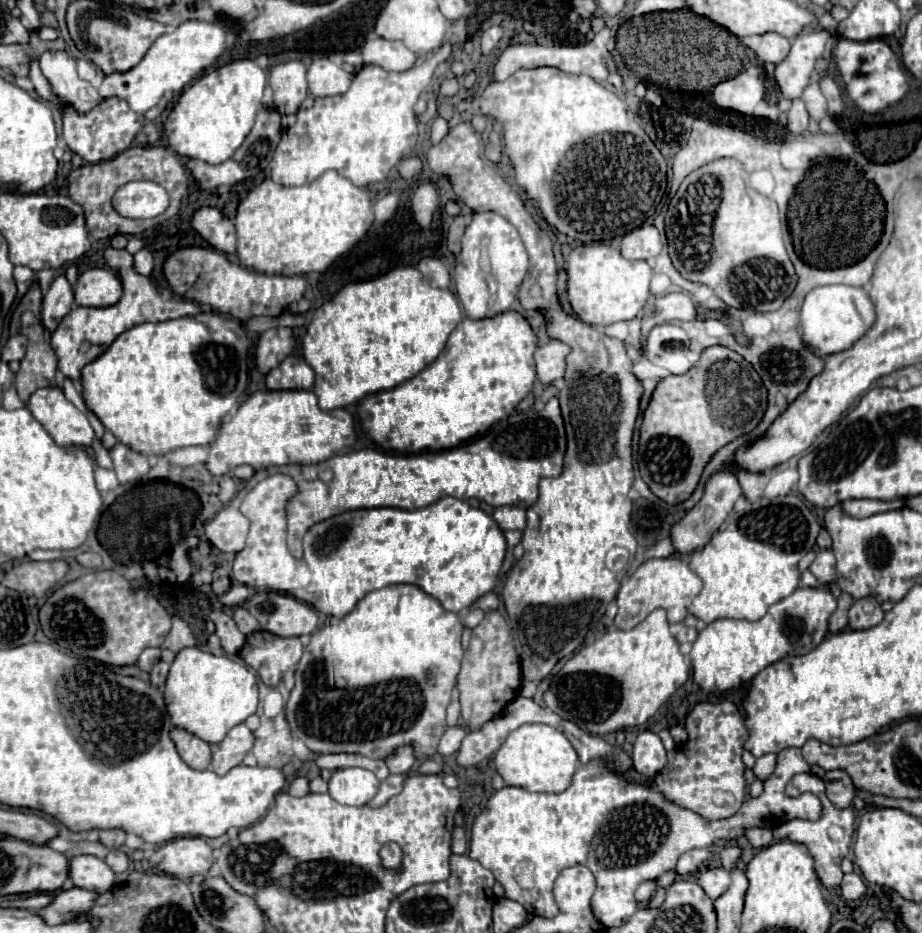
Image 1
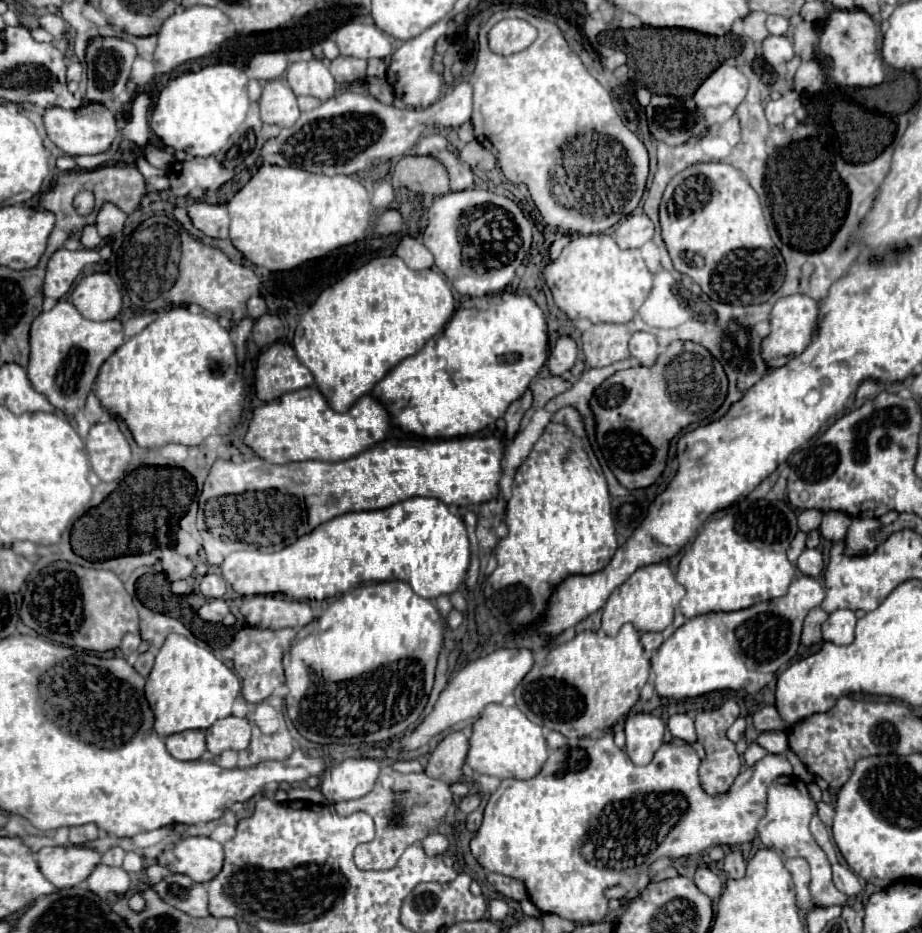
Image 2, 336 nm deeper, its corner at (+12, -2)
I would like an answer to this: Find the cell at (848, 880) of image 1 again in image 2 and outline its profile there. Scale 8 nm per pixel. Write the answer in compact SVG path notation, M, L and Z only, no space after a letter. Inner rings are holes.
M841 864L833 866L833 884L837 886L837 890L841 890L847 896L855 896L861 892L859 878L847 866L841 866Z

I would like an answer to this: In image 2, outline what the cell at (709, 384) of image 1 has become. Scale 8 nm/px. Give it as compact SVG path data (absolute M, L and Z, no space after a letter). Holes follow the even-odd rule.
M677 340L647 368L629 368L607 378L591 398L597 418L597 442L617 476L629 488L639 490L655 484L667 464L671 440L689 424L711 418L727 398L729 380L719 360L695 342Z

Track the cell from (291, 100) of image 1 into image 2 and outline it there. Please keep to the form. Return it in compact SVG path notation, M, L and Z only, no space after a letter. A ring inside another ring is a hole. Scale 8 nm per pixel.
M269 80L263 86L259 106L261 106L261 120L267 124L287 128L293 126L295 120L299 118L297 96L283 80Z

